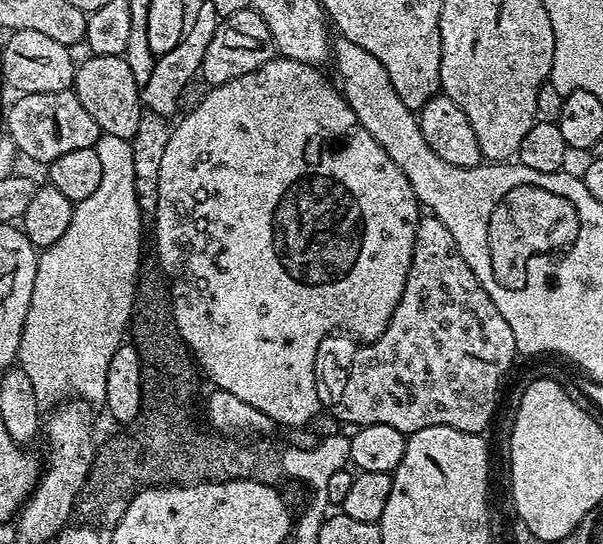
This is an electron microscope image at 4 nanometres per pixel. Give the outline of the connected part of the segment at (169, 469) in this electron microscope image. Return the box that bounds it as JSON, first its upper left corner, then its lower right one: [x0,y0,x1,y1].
[75,270,285,528]

